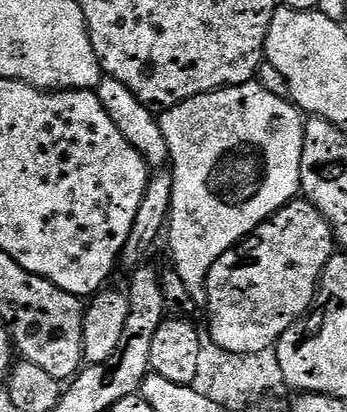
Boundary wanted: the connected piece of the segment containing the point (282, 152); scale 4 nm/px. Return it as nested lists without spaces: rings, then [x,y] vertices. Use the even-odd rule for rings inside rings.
[[[251,82],[188,98],[165,109],[158,121],[168,141],[174,173],[168,221],[170,252],[174,255],[172,266],[184,281],[191,301],[202,302],[206,298],[206,279],[215,262],[299,195],[304,116],[289,99],[264,90],[262,84]]]

